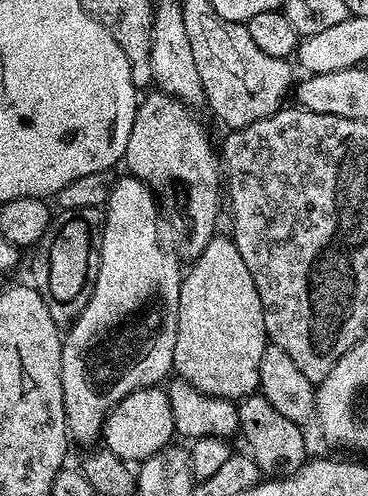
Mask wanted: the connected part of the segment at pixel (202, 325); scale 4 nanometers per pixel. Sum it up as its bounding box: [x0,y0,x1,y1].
[173,235,267,400]

